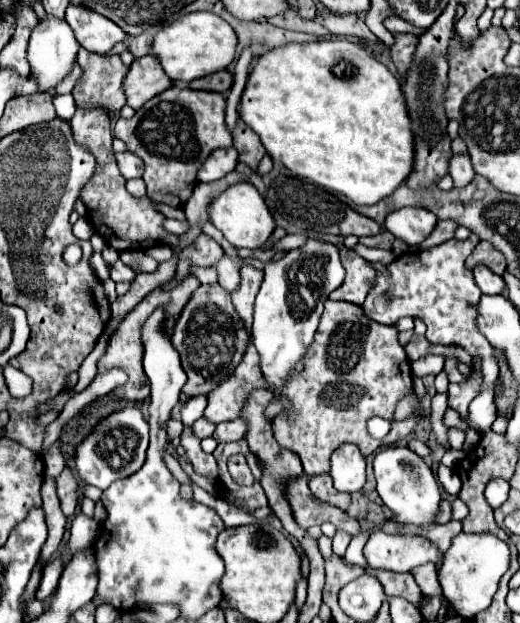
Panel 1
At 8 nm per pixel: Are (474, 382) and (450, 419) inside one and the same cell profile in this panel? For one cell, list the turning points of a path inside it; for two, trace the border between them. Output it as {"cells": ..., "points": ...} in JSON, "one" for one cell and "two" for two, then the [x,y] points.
{"cells":"two","points":[[449,406],[452,409],[455,409],[459,413],[459,416],[462,418],[462,421],[464,423],[467,423],[467,426],[469,426]]}

